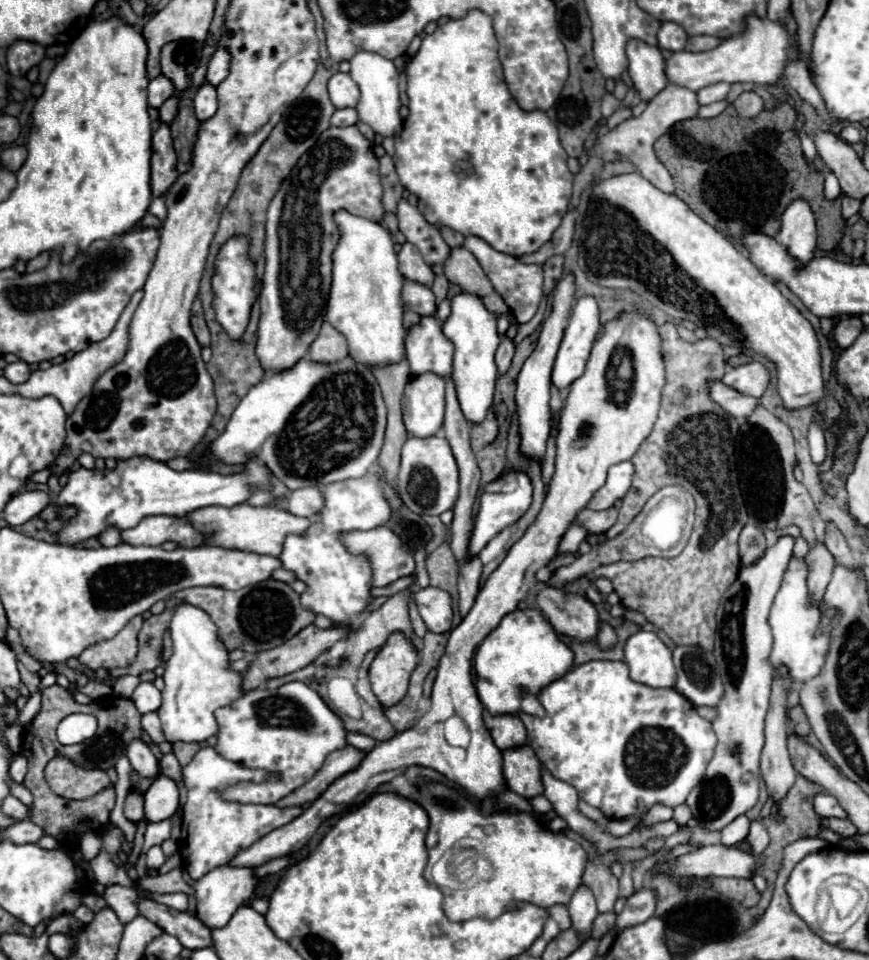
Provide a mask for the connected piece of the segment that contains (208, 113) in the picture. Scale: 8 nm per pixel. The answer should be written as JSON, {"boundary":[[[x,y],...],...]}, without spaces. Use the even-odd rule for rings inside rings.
{"boundary":[[[204,83],[196,97],[194,97],[194,107],[196,107],[196,117],[198,121],[206,121],[216,113],[216,89]]]}

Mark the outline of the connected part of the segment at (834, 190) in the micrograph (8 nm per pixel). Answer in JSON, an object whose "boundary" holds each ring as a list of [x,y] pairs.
{"boundary":[[[828,173],[826,175],[826,181],[824,181],[824,195],[826,199],[838,199],[842,193],[840,193],[840,185],[838,185],[838,179],[834,173]]]}

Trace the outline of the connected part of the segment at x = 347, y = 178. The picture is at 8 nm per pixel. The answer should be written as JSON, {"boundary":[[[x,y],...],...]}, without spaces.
{"boundary":[[[356,125],[326,129],[316,145],[300,157],[300,161],[294,165],[294,169],[282,181],[278,193],[270,201],[264,247],[266,271],[264,287],[260,293],[260,323],[256,333],[256,357],[266,375],[286,371],[300,359],[304,359],[324,323],[326,301],[332,285],[332,253],[340,241],[340,229],[334,221],[334,213],[340,209],[346,209],[348,213],[366,217],[370,221],[382,221],[386,213],[382,207],[378,159],[372,151],[372,143],[358,131]]]}

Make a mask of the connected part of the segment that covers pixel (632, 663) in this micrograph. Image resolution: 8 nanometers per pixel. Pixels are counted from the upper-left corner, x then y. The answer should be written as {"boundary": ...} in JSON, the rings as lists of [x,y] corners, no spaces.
{"boundary":[[[638,631],[624,647],[624,661],[630,667],[630,677],[654,689],[672,689],[676,685],[676,667],[672,651],[658,639],[656,633]]]}

